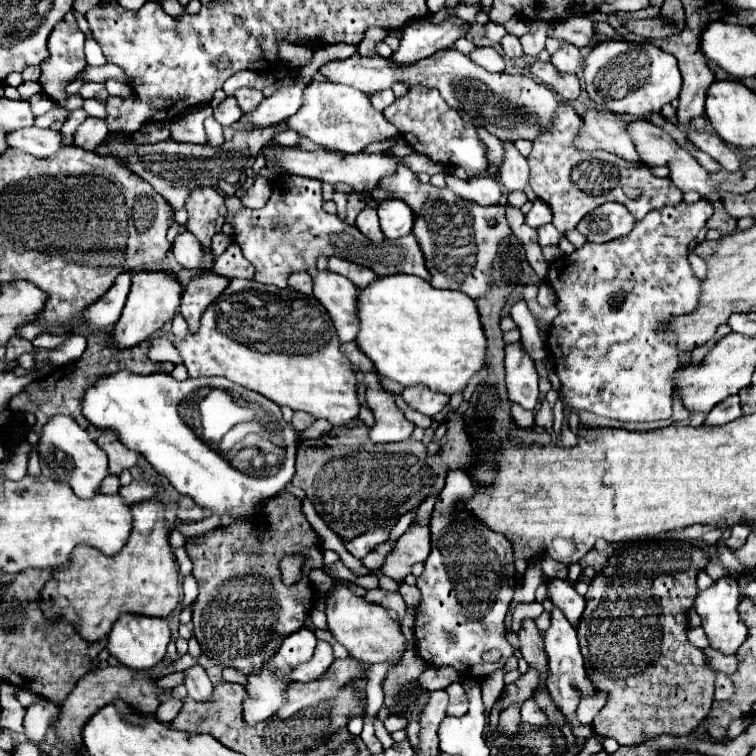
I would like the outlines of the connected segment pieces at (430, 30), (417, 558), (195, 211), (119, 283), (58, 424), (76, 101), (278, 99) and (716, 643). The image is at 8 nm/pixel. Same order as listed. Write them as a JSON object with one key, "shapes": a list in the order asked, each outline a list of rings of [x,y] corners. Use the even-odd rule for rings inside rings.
{"shapes":[[[[448,16],[442,24],[432,24],[426,18],[416,20],[404,28],[404,38],[394,52],[394,62],[418,62],[442,48],[452,48],[468,28],[470,24],[458,16]]],[[[410,526],[408,532],[394,542],[394,554],[386,558],[382,574],[394,580],[402,580],[410,574],[416,562],[426,562],[430,554],[430,528],[428,526]]],[[[210,186],[194,188],[186,198],[186,210],[188,210],[186,228],[198,240],[202,240],[206,248],[210,246],[210,240],[216,234],[216,220],[220,216],[222,206],[224,206],[222,194]]],[[[122,272],[102,298],[98,298],[96,302],[92,302],[80,312],[80,318],[98,328],[114,326],[124,308],[124,302],[130,290],[130,278],[132,278],[132,272]]],[[[56,414],[42,426],[38,452],[40,452],[42,476],[72,486],[72,490],[78,492],[80,498],[94,496],[98,492],[100,482],[108,476],[108,458],[104,450],[98,448],[98,444],[72,416]]],[[[66,14],[66,18],[62,22],[58,22],[58,26],[54,28],[54,32],[50,34],[48,38],[48,48],[50,48],[50,58],[46,62],[42,62],[42,86],[44,86],[44,92],[54,100],[58,102],[60,106],[64,106],[66,110],[78,110],[82,108],[84,100],[74,94],[74,96],[68,96],[66,94],[66,84],[80,72],[86,68],[86,58],[84,58],[84,34],[82,30],[78,28],[78,22],[74,18],[74,14]]],[[[296,78],[286,80],[274,96],[264,98],[256,110],[252,110],[240,118],[244,130],[252,130],[254,126],[266,128],[266,126],[278,124],[278,122],[290,118],[292,114],[296,114],[298,106],[302,106],[302,90],[304,88],[306,86],[298,84]]],[[[720,578],[710,588],[700,590],[696,596],[694,608],[702,616],[702,628],[710,640],[710,648],[722,654],[736,654],[740,644],[746,640],[746,626],[738,616],[738,602],[740,602],[740,592],[736,580],[732,578]]]]}

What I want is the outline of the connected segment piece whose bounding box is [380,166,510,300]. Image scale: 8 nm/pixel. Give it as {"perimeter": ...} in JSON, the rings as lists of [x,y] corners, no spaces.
{"perimeter":[[[398,166],[398,174],[380,182],[386,190],[394,192],[394,198],[408,202],[416,214],[414,236],[422,246],[426,266],[432,274],[430,284],[434,288],[462,290],[470,298],[480,298],[490,288],[490,266],[498,254],[502,238],[510,236],[510,226],[504,216],[504,206],[478,206],[462,200],[462,204],[448,204],[434,200],[434,186],[418,182],[416,174]]]}

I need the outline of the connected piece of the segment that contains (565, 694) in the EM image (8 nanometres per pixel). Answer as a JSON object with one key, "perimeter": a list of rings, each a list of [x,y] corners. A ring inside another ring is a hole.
{"perimeter":[[[556,606],[553,607],[551,613],[550,628],[544,632],[544,646],[546,646],[546,654],[548,654],[548,662],[550,662],[550,672],[548,672],[548,680],[546,680],[550,696],[552,696],[554,704],[566,716],[568,724],[578,726],[580,722],[574,718],[574,710],[578,706],[578,692],[572,690],[570,684],[576,684],[582,690],[582,694],[590,694],[590,690],[594,690],[594,686],[588,680],[586,670],[584,670],[584,660],[582,660],[582,654],[580,654],[580,648],[578,648],[576,630],[570,626],[570,622],[566,622],[566,617]]]}

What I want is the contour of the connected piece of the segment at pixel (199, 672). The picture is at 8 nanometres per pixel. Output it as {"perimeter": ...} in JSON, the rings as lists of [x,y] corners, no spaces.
{"perimeter":[[[194,664],[190,666],[188,670],[184,670],[186,678],[184,678],[184,686],[188,690],[188,694],[194,698],[194,700],[206,700],[210,698],[210,692],[212,692],[212,682],[208,678],[208,674],[204,672],[202,666]]]}

